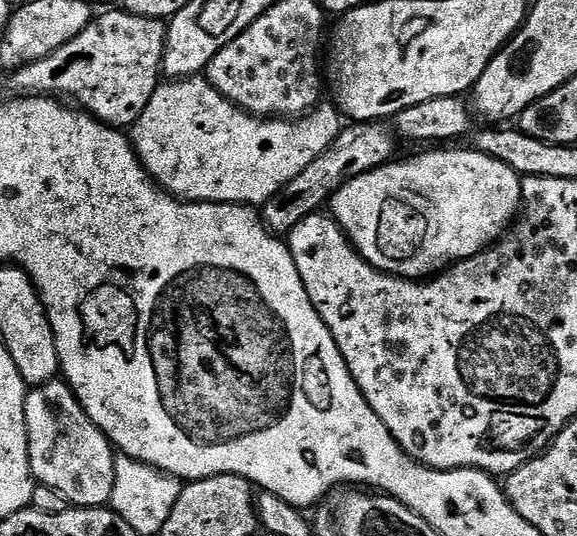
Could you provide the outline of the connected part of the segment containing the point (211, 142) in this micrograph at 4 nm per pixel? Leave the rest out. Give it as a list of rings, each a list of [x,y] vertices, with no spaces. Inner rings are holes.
[[[191,77],[189,79],[176,79],[173,81],[159,82],[157,89],[152,93],[152,101],[148,101],[148,105],[144,109],[144,113],[136,120],[132,128],[132,142],[134,150],[138,153],[138,160],[146,167],[158,186],[175,195],[176,198],[187,203],[244,203],[247,205],[264,205],[276,193],[280,193],[288,185],[288,181],[292,181],[292,177],[300,177],[300,173],[304,173],[304,169],[308,169],[308,165],[312,165],[312,161],[316,161],[316,157],[320,157],[324,153],[324,149],[328,149],[328,145],[332,145],[332,141],[336,141],[336,137],[342,132],[344,126],[344,116],[333,102],[323,102],[321,106],[310,112],[305,117],[298,117],[291,121],[286,117],[255,117],[249,115],[242,108],[235,105],[232,101],[228,101],[218,92],[215,87],[210,84],[210,80],[205,77]]]

